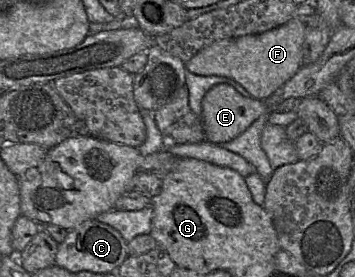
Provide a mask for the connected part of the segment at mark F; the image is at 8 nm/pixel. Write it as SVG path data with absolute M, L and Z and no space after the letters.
M297 18L265 33L216 41L201 49L185 63L188 71L200 76L222 76L235 80L250 94L251 98L266 100L290 80L302 66L302 47L307 26Z

